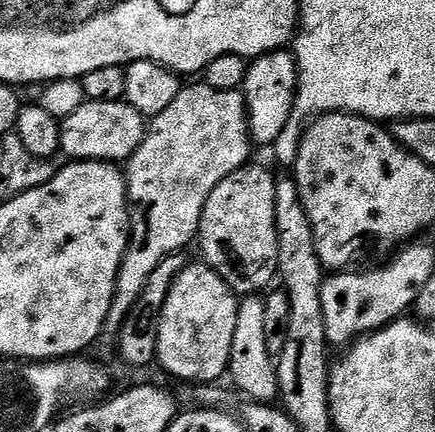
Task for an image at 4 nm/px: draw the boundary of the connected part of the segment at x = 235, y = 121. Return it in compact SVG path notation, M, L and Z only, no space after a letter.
M206 84L200 86L184 85L179 91L177 100L165 108L156 118L150 119L147 135L141 140L137 152L127 159L125 173L127 175L127 200L131 212L131 241L117 276L113 304L109 308L109 316L103 325L103 334L118 339L121 328L129 316L129 312L141 300L147 287L149 276L161 260L186 251L187 245L196 241L201 212L205 212L205 200L209 200L209 192L225 180L233 172L248 165L247 158L253 151L251 133L247 123L247 102L239 90L218 90Z

